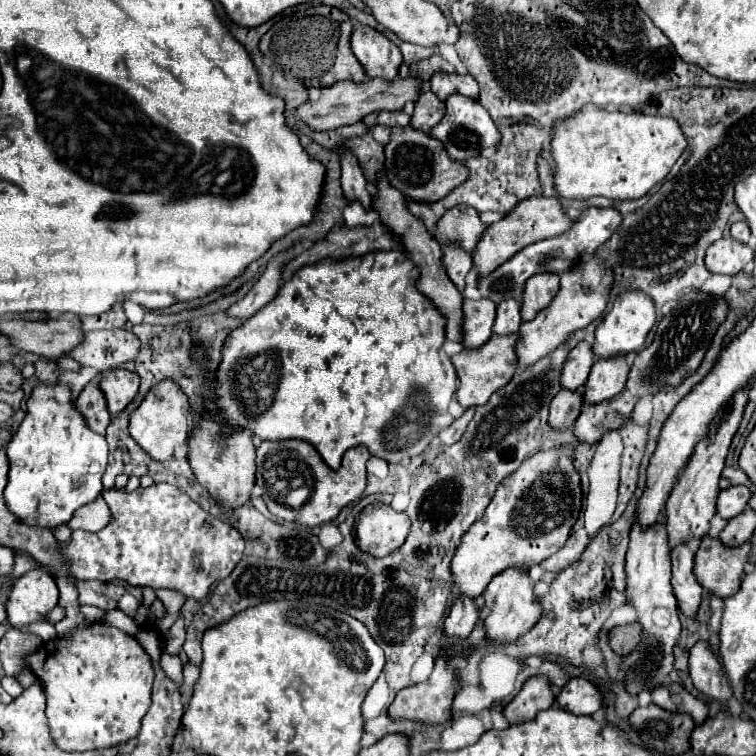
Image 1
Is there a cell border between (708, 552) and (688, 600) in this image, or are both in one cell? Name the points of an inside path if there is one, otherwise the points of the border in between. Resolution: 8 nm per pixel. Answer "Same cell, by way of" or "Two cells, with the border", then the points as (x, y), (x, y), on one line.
Two cells, with the border (696, 553), (694, 574), (697, 578), (697, 581), (701, 584), (701, 587), (704, 588)

